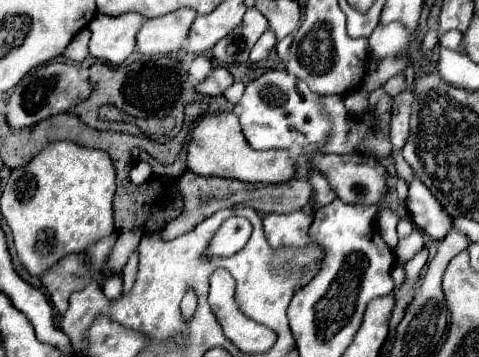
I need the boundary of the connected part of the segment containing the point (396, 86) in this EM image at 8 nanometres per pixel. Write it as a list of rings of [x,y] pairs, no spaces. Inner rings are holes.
[[[398,75],[398,77],[388,79],[388,81],[382,85],[382,89],[384,89],[390,97],[396,97],[396,95],[404,89],[404,75]]]

